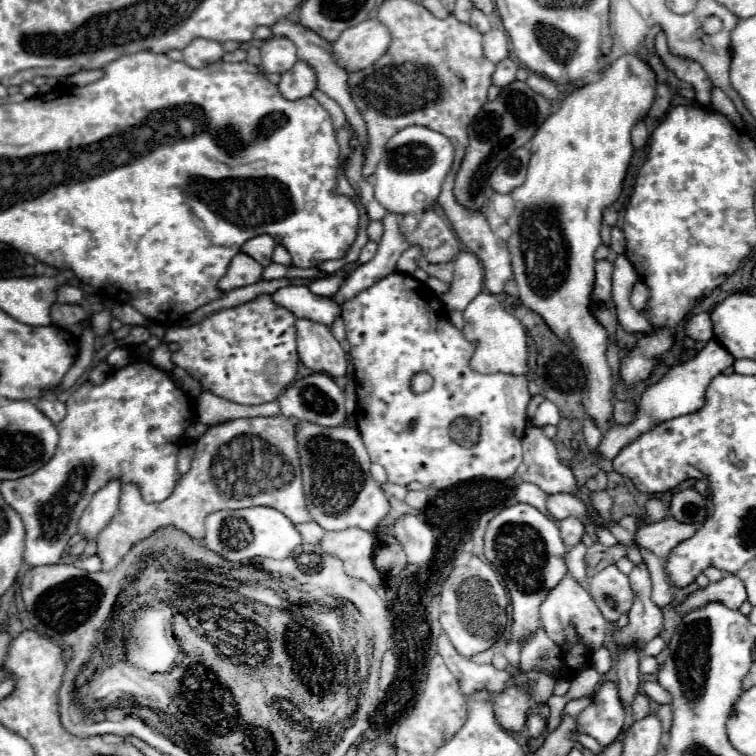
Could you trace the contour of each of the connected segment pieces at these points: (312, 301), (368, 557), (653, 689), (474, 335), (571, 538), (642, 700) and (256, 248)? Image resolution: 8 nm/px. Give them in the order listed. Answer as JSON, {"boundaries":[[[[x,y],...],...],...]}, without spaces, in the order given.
{"boundaries":[[[[289,285],[274,292],[274,300],[288,308],[296,318],[308,318],[312,322],[332,326],[342,316],[342,306],[332,298],[314,296],[307,286]]],[[[362,528],[326,532],[318,546],[324,554],[342,560],[344,572],[350,578],[364,580],[372,588],[384,584],[384,572],[374,566],[374,552],[378,546],[374,532],[364,532]]],[[[646,682],[646,694],[658,704],[670,704],[670,694],[664,688],[660,688],[656,682]]],[[[480,292],[464,310],[464,320],[464,336],[476,344],[476,352],[470,360],[472,370],[480,374],[504,372],[512,376],[524,376],[528,372],[528,344],[524,326],[512,314],[508,314],[492,294]]],[[[564,518],[564,520],[558,522],[558,528],[560,528],[560,534],[562,534],[562,540],[564,540],[566,548],[576,546],[586,532],[584,524],[578,518]]],[[[638,694],[632,702],[632,720],[642,720],[650,714],[650,698],[646,694]]],[[[262,234],[262,236],[256,236],[256,238],[248,240],[242,246],[242,252],[252,256],[262,266],[270,266],[272,264],[272,252],[274,252],[274,248],[276,248],[276,240],[272,236],[268,236],[268,234]]]]}

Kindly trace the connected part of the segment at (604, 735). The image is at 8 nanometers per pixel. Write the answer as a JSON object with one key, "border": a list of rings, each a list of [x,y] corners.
{"border":[[[614,682],[602,684],[594,702],[578,716],[580,730],[596,738],[600,746],[608,746],[626,724],[626,710],[618,698]]]}

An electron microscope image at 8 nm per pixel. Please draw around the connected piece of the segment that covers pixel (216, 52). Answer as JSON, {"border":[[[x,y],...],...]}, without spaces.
{"border":[[[196,38],[196,40],[192,40],[192,44],[188,44],[188,48],[182,50],[182,54],[184,54],[184,62],[188,66],[204,68],[204,66],[220,60],[224,54],[224,48],[220,42]]]}

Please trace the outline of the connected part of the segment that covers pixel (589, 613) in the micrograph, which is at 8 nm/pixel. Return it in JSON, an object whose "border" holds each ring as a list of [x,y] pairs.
{"border":[[[564,576],[560,580],[560,584],[556,588],[552,588],[552,592],[548,592],[544,604],[540,606],[540,618],[542,618],[542,626],[544,630],[548,632],[548,636],[556,642],[556,644],[564,644],[564,630],[568,626],[568,622],[576,624],[582,640],[586,642],[586,646],[590,650],[596,650],[602,646],[604,642],[604,636],[606,636],[606,620],[602,616],[602,612],[596,608],[594,600],[590,598],[590,594],[580,586],[576,584],[570,576]]]}

